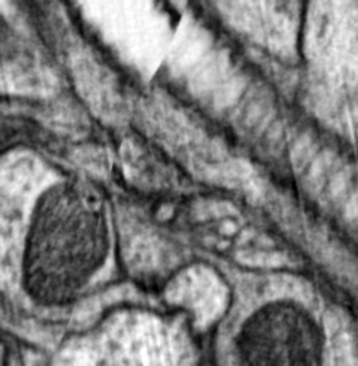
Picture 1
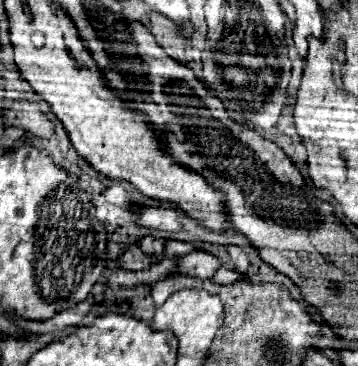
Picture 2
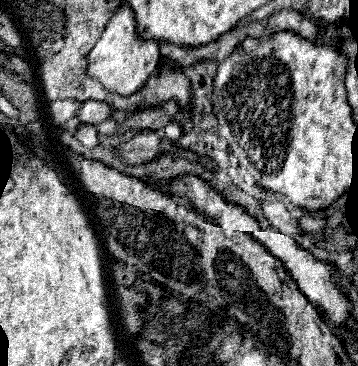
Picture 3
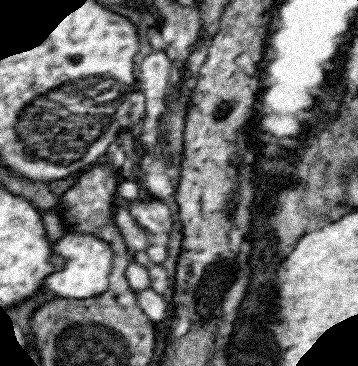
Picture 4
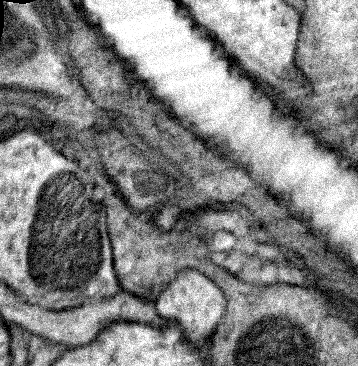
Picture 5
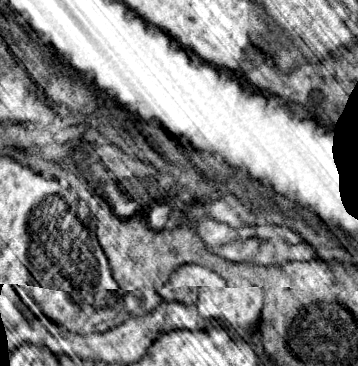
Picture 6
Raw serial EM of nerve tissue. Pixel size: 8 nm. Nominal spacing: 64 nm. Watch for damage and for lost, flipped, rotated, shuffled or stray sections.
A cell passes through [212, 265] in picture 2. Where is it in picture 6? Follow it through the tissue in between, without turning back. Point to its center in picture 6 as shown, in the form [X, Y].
[273, 252]

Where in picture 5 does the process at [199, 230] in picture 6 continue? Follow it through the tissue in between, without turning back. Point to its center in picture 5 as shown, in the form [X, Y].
[221, 241]

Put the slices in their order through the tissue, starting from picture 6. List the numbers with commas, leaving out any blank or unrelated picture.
6, 5, 1, 4, 3, 2

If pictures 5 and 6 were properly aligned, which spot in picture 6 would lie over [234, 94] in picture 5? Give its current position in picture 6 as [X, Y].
[198, 84]

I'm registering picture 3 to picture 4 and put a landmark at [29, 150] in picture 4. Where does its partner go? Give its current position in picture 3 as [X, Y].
[250, 65]

